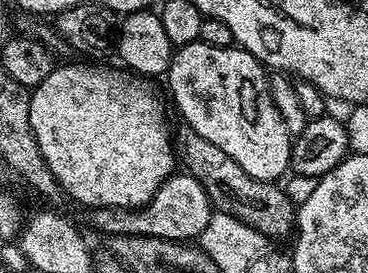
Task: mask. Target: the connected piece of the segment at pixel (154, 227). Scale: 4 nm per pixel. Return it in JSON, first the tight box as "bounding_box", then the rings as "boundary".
{"bounding_box":[91,171,213,241],"boundary":[[[186,171],[173,172],[170,177],[162,182],[161,188],[157,190],[154,197],[143,207],[123,206],[98,206],[91,211],[92,226],[105,233],[105,236],[113,235],[149,235],[154,238],[173,239],[175,241],[192,241],[196,239],[206,224],[211,219],[213,207],[200,182]]]}

